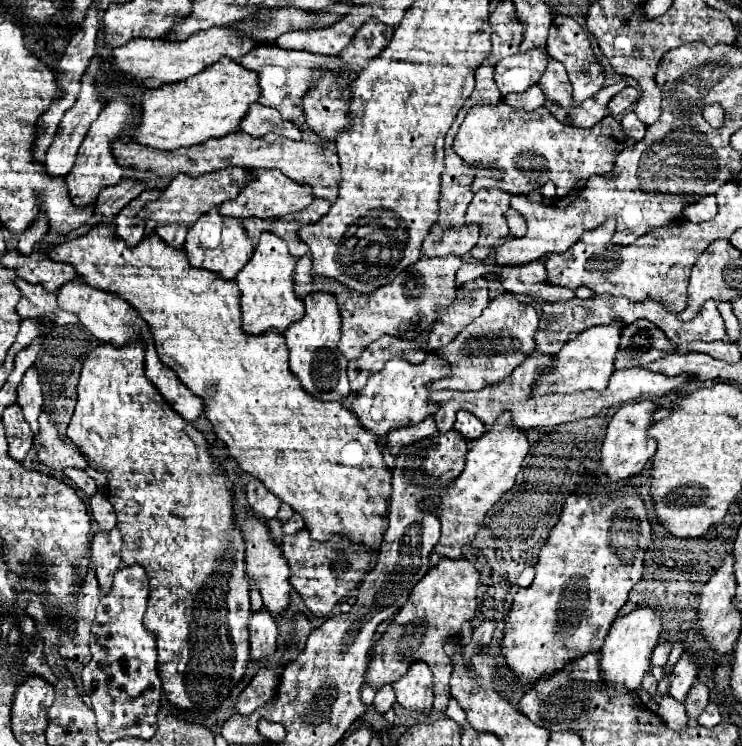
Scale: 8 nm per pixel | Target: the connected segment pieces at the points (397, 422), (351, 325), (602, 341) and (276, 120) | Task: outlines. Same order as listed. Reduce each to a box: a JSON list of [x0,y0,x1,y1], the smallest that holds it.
[[352,350,452,436],[296,254,462,360],[534,320,624,394],[240,104,302,140]]

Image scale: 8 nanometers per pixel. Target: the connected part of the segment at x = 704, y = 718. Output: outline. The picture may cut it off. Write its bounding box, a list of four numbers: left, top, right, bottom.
[696,702,722,726]

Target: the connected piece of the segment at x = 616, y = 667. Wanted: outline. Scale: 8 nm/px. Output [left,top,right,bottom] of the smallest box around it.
[600,606,662,692]

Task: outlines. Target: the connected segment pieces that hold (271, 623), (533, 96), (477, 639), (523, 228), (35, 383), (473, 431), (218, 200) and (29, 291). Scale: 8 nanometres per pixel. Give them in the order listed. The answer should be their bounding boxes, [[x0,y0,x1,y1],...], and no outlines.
[[248,608,278,660],[504,86,544,110],[464,620,496,662],[506,208,527,236],[18,366,44,434],[454,410,484,440],[140,168,250,226],[16,278,78,326]]

